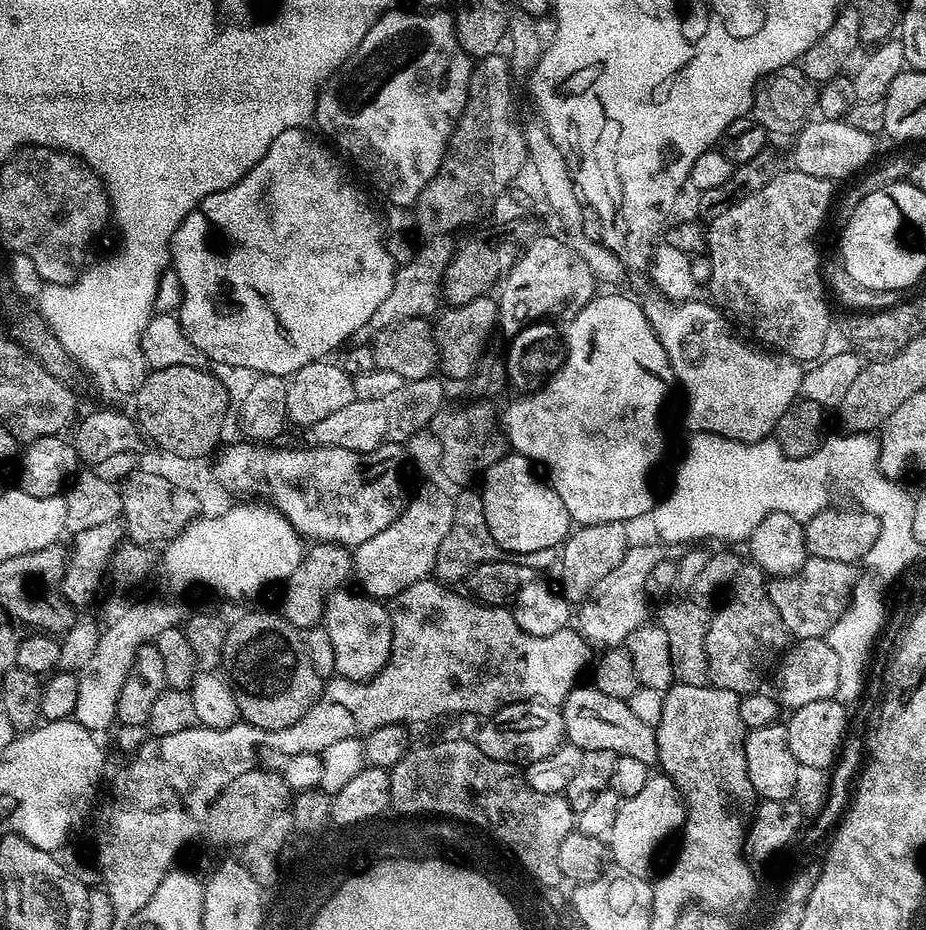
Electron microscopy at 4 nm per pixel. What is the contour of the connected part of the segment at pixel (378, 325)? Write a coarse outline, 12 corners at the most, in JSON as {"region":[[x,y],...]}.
{"region":[[436,234],[395,269],[390,294],[355,339],[410,318],[432,318],[454,255]]}

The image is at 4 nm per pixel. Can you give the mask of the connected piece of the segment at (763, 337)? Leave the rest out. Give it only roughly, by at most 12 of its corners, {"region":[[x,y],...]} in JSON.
{"region":[[777,171],[707,225],[715,307],[821,359],[834,184]]}

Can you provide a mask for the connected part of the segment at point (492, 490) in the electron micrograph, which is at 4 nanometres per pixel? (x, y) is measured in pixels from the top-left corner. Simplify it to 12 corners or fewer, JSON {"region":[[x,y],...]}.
{"region":[[505,454],[480,492],[505,553],[559,549],[574,528],[525,456]]}

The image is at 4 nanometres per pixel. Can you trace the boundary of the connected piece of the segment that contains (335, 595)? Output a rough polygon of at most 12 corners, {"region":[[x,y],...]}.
{"region":[[337,590],[322,627],[337,676],[367,682],[388,664],[392,618],[379,599]]}

